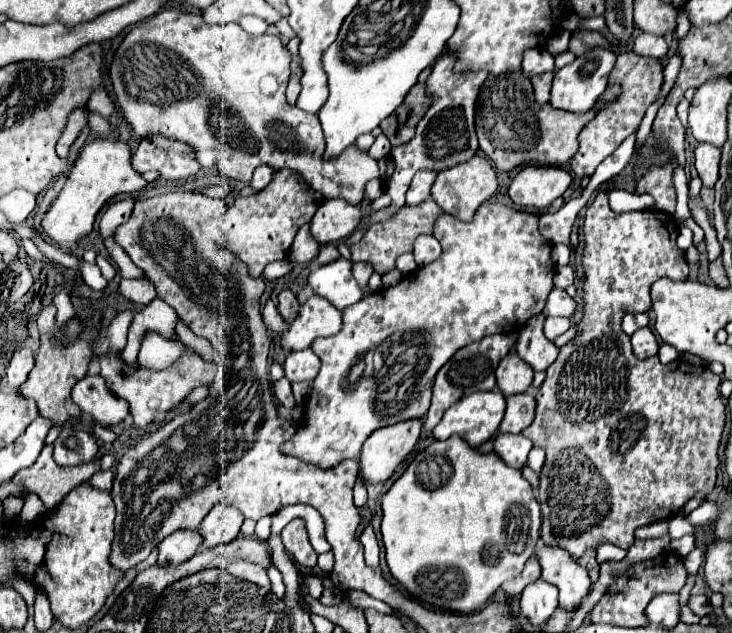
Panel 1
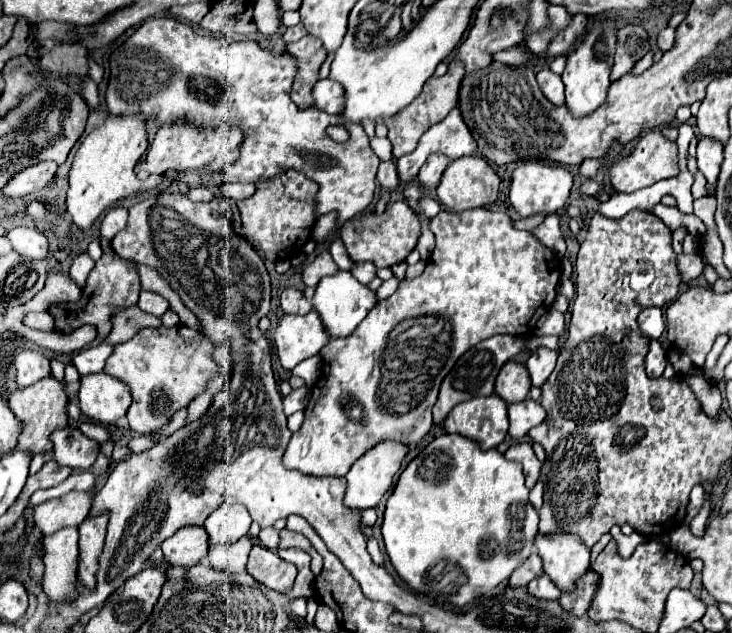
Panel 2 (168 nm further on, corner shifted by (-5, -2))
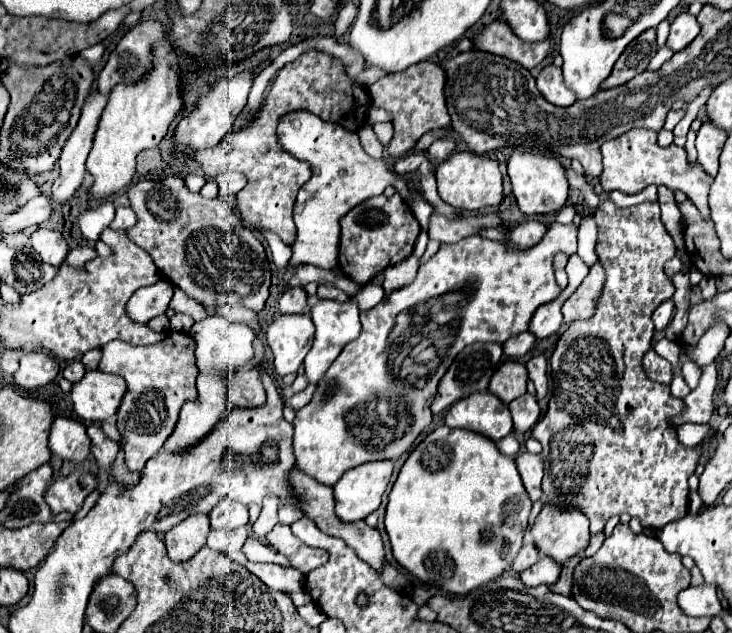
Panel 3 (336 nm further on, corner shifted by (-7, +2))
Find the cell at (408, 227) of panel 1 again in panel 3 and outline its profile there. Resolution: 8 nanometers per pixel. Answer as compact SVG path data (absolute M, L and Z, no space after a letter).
M397 192L391 198L379 196L379 202L377 196L369 198L359 206L355 206L355 218L353 212L341 218L339 266L355 282L367 284L377 272L405 260L413 252L419 232L421 232L419 222L415 220L407 202Z

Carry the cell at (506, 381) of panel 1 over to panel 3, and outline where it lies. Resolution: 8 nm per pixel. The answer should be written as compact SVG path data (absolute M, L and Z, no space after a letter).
M505 360L493 374L489 392L499 396L505 404L527 394L527 368L515 360Z

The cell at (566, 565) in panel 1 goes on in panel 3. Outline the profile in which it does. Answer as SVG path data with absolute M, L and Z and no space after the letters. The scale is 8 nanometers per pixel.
M543 506L531 526L535 546L543 556L565 564L571 556L581 554L589 544L589 520L579 510L557 510Z

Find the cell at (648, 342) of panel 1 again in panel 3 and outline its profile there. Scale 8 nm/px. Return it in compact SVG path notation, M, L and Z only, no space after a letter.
M653 348L645 354L643 358L643 366L645 366L645 372L651 380L655 382L661 382L661 384L671 384L671 376L673 376L673 366L661 358Z

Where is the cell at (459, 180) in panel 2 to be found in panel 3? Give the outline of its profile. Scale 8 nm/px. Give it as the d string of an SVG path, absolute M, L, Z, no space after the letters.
M455 152L437 166L439 196L457 210L479 210L483 206L495 206L503 198L503 184L497 160L489 160L475 152Z

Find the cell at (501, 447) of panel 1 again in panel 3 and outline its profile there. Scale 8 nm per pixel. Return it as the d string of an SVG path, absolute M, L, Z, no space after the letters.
M519 452L515 456L517 470L523 478L525 490L531 496L531 500L541 498L541 478L543 478L543 456L541 454L529 454L529 452Z

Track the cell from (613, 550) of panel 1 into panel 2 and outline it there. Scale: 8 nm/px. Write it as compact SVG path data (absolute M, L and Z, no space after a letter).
M613 526L613 528L611 528L611 536L619 542L619 554L621 554L623 558L627 558L629 554L633 554L633 550L645 540L639 532L633 532L631 536L625 536L619 526Z

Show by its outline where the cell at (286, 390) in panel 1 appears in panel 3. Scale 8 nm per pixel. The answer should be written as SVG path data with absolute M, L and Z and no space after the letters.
M309 384L305 390L301 390L301 392L293 394L289 400L285 400L285 404L287 404L291 410L299 410L299 408L303 408L303 406L311 400L313 392L315 392L315 386L313 386L313 384Z

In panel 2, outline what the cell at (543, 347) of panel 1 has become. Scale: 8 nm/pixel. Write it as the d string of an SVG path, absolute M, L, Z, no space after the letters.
M539 348L535 352L531 352L529 360L527 360L527 370L531 376L531 384L533 386L543 386L545 380L549 378L549 374L555 368L555 360L557 360L557 352L549 350L549 348Z

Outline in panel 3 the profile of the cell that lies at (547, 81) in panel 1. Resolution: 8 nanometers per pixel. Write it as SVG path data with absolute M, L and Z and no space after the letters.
M545 66L537 76L537 88L539 92L555 106L571 106L577 98L571 90L565 88L561 68L557 66Z

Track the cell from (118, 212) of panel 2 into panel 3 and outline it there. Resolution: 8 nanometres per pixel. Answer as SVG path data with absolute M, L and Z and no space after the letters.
M117 208L115 218L109 224L109 228L111 230L127 230L127 228L131 228L131 224L135 224L135 212L131 208Z

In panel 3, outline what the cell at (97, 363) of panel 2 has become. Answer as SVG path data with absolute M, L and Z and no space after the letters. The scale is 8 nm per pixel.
M73 360L71 364L65 366L63 370L63 378L67 378L69 382L79 382L87 372L87 366L81 360Z

